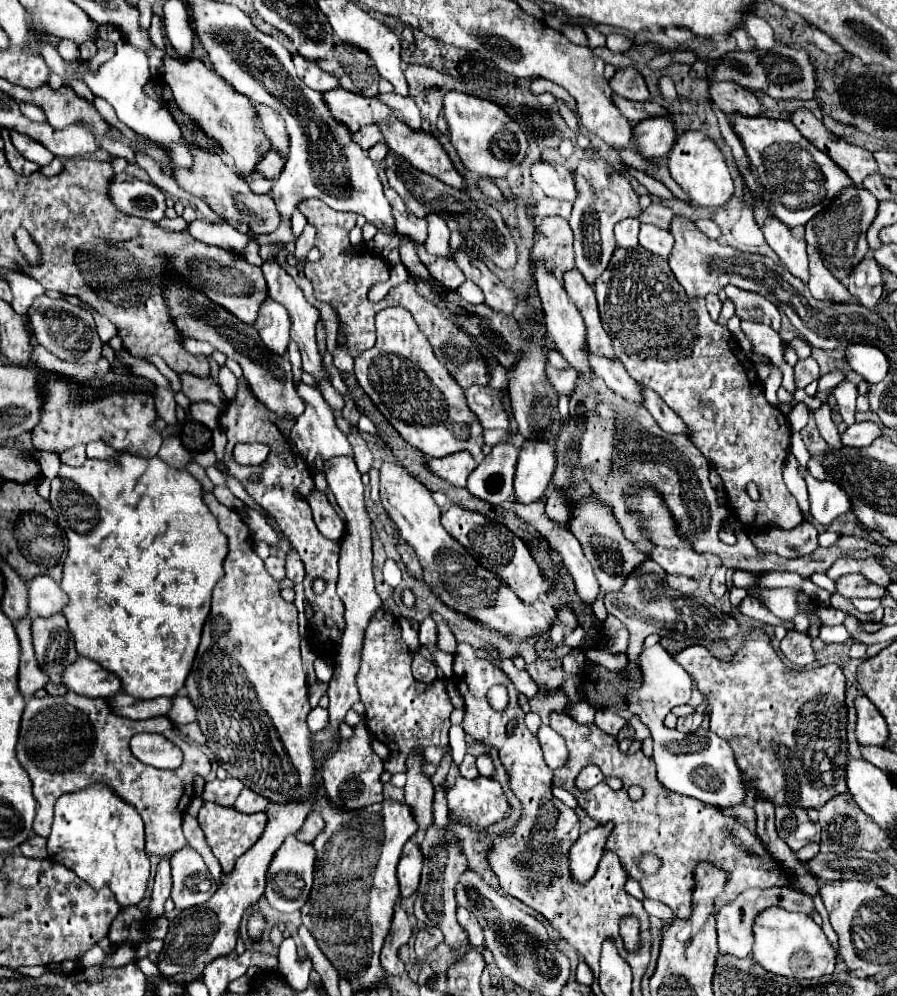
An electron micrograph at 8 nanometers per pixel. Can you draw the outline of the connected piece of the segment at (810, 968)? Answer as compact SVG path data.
M767 908L757 916L753 932L753 960L773 974L789 978L819 978L825 974L833 974L835 970L837 952L833 950L821 926L815 924L813 918L807 914L787 912L783 908Z

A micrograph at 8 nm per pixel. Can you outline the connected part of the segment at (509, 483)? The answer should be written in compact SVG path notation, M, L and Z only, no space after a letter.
M499 442L493 446L483 462L471 472L467 490L489 504L503 504L513 496L517 454L519 450L509 442Z

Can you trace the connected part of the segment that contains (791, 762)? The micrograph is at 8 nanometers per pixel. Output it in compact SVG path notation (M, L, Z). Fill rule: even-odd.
M757 630L749 636L749 640L745 642L745 646L733 656L731 662L721 662L717 660L713 654L707 654L707 648L705 646L699 646L699 644L693 644L693 646L687 646L685 650L673 654L675 656L675 662L679 662L685 672L695 680L697 688L701 694L707 696L707 706L709 706L709 718L711 718L711 732L715 732L717 736L725 738L733 752L735 752L735 760L745 776L745 786L749 788L749 796L753 794L753 790L757 790L759 794L763 794L763 798L775 802L775 806L803 806L803 808L821 808L827 800L831 800L835 794L841 794L841 792L847 792L847 784L845 784L845 756L839 756L839 754L847 754L847 710L845 710L845 676L841 672L841 668L837 664L827 664L827 666L821 666L817 670L791 670L787 668L781 658L775 654L775 650L771 648L769 644L769 638L763 630Z

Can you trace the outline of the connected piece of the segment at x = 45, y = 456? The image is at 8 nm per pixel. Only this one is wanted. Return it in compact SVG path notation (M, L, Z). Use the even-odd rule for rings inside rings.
M34 450L32 456L39 466L41 466L41 471L45 475L46 482L50 482L59 476L59 466L61 461L58 454L49 451L43 452Z

